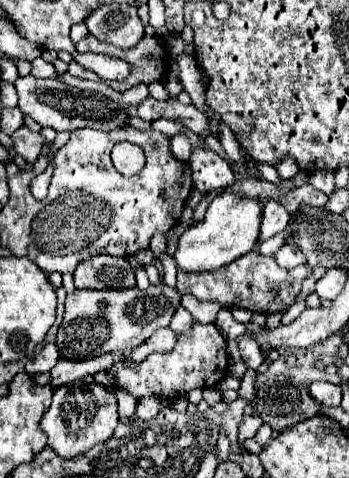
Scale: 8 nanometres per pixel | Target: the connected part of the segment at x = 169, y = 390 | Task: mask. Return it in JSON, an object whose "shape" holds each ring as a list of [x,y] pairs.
{"shape":[[[194,320],[190,334],[178,336],[174,350],[164,354],[150,354],[140,364],[128,364],[126,360],[122,360],[110,372],[116,376],[116,386],[126,388],[134,398],[154,396],[154,394],[160,398],[184,396],[194,388],[216,386],[226,376],[228,372],[226,340],[214,324],[200,324]]]}

